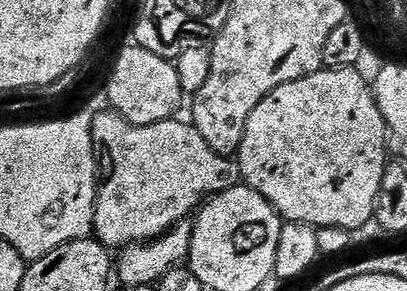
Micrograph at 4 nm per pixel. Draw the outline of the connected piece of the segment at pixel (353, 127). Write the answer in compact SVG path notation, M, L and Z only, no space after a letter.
M325 68L310 76L299 78L295 82L287 82L283 86L271 90L271 94L267 94L267 98L263 98L263 102L259 102L259 106L255 106L255 110L251 110L251 118L247 118L247 126L243 130L243 142L235 157L241 168L242 181L259 194L263 194L263 198L267 198L267 202L276 210L277 215L286 221L294 220L311 224L316 229L348 228L356 230L356 228L363 227L368 220L370 223L374 219L377 210L377 195L381 189L387 163L387 157L385 157L385 152L387 156L387 129L383 114L377 105L377 99L373 97L370 81L364 80L359 73L360 71L352 68Z

